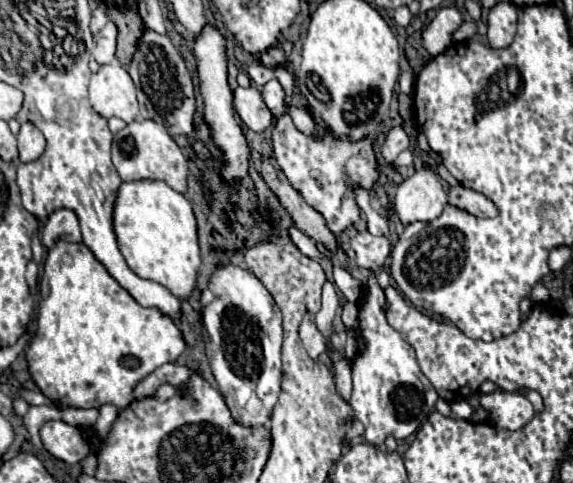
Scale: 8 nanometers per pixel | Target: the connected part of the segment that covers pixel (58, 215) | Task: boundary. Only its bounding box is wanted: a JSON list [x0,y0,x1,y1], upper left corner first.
[41,210,81,248]

